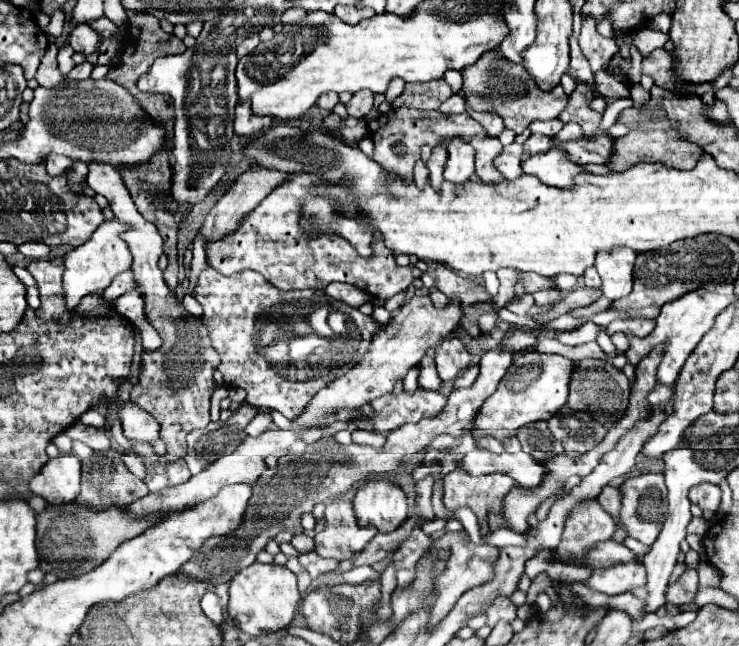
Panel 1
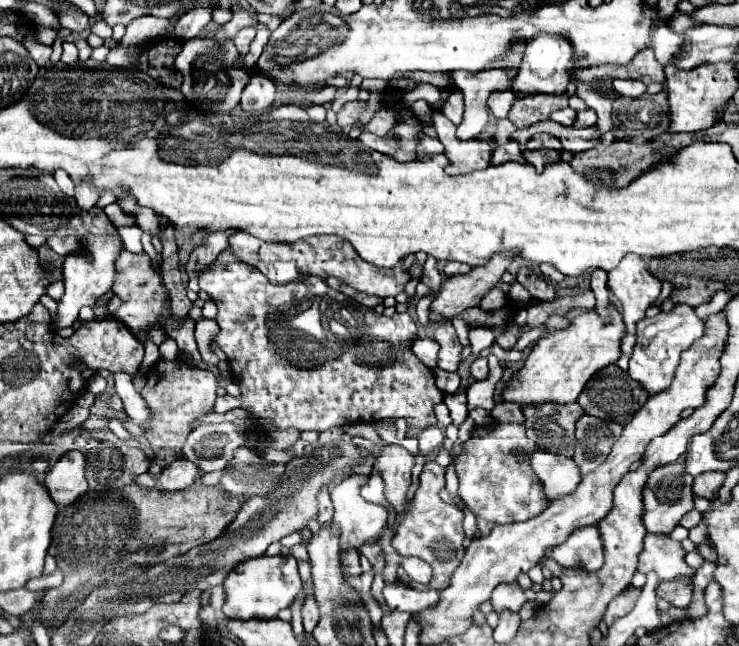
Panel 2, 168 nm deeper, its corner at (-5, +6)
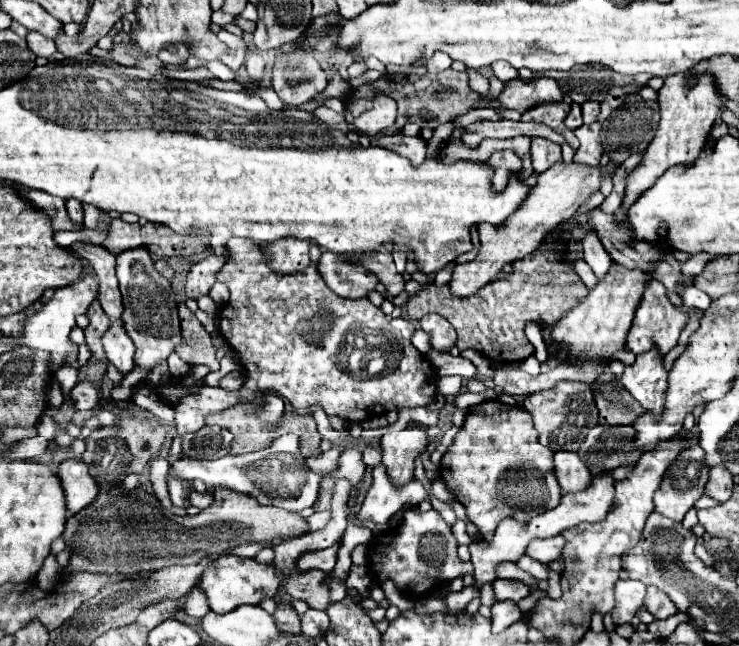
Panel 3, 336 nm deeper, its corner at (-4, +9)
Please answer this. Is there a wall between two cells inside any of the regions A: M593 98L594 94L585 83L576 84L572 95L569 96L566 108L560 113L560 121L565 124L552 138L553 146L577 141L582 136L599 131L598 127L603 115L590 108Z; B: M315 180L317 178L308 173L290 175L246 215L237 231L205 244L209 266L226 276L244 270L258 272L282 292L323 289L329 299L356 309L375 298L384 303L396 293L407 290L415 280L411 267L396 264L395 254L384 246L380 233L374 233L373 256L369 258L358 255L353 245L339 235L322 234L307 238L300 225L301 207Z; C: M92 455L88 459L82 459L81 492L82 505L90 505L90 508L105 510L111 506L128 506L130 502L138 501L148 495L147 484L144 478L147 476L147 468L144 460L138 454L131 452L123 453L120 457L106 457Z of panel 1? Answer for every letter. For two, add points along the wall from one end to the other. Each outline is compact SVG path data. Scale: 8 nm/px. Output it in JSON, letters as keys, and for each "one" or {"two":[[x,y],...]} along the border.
{"A":{"two":[[565,124],[568,121],[574,121],[587,133]]},"B":{"two":[[323,289],[330,282],[341,281],[357,286],[374,298]]},"C":{"two":[[122,460],[132,472],[143,480]]}}

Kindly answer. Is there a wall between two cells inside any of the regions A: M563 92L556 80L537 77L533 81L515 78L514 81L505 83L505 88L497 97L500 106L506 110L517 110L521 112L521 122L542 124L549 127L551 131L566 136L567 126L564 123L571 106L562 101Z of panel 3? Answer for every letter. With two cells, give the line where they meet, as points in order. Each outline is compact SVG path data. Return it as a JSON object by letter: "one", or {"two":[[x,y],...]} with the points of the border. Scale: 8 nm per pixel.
{"A":{"two":[[561,101],[544,102],[522,113]]}}

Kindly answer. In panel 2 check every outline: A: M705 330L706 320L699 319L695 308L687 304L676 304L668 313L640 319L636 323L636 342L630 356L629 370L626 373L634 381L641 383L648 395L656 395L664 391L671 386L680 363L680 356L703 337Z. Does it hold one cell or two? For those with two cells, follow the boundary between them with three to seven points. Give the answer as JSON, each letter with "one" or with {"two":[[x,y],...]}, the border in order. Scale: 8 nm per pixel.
{"A":"one"}

